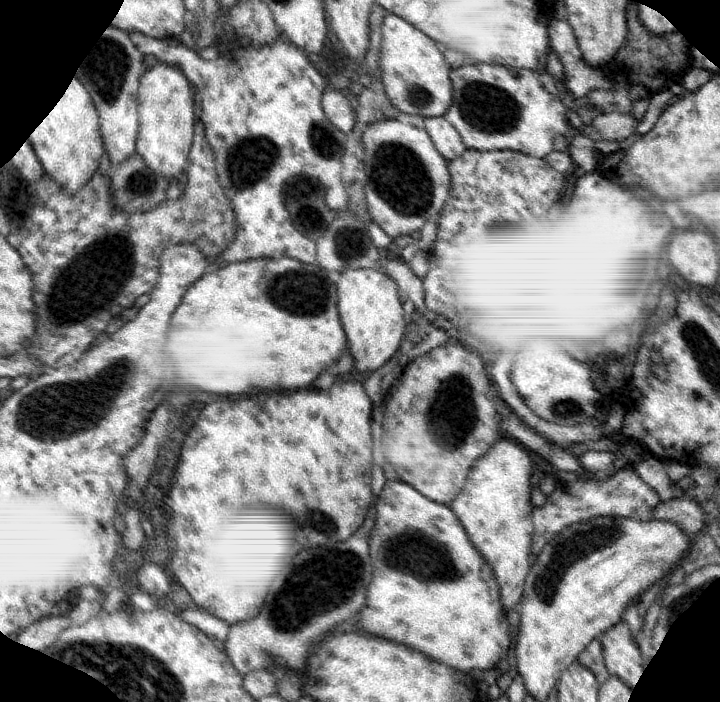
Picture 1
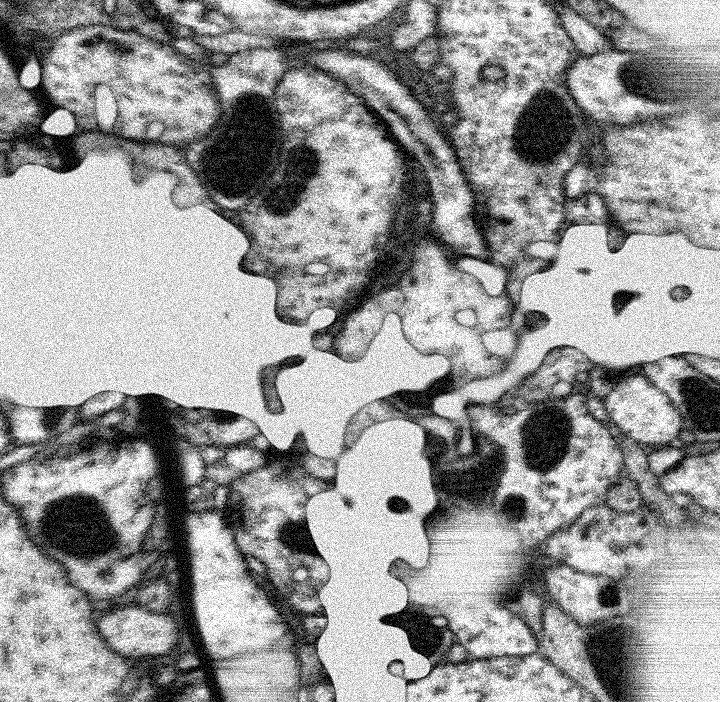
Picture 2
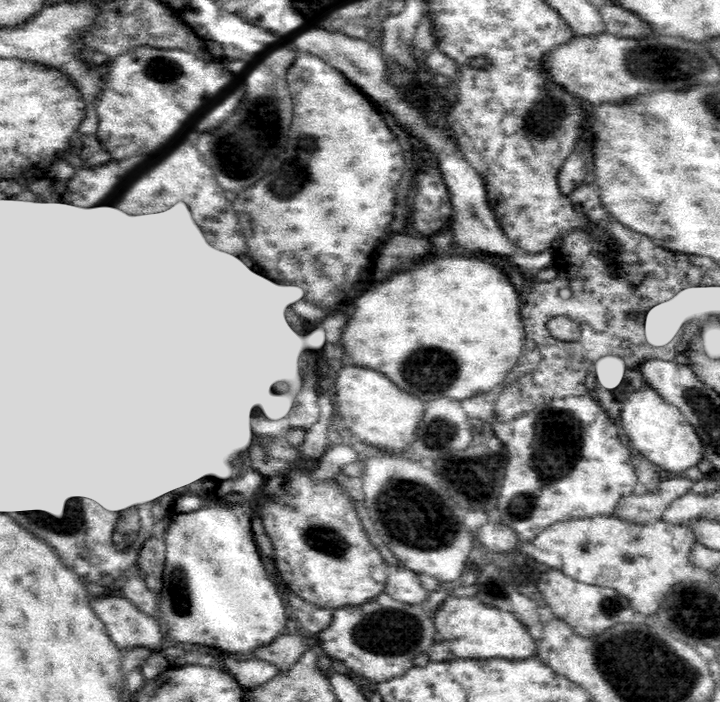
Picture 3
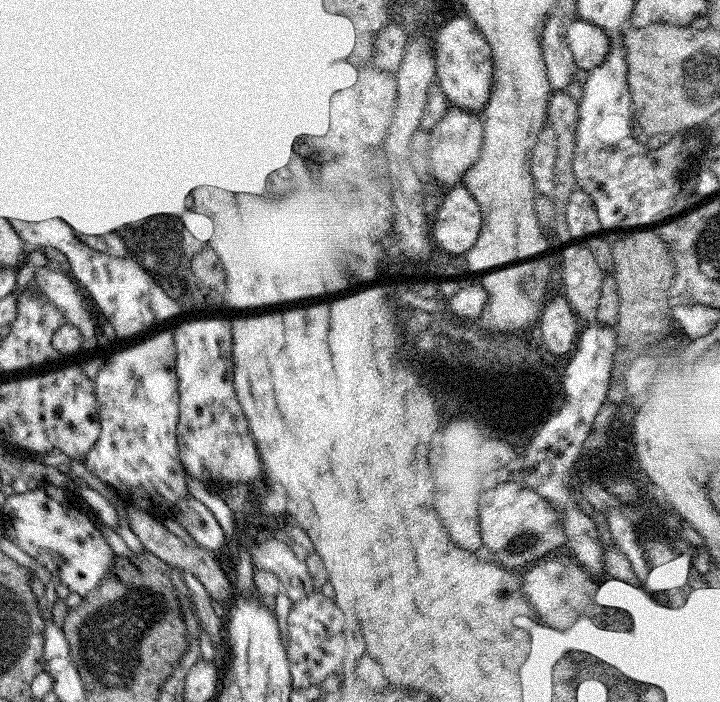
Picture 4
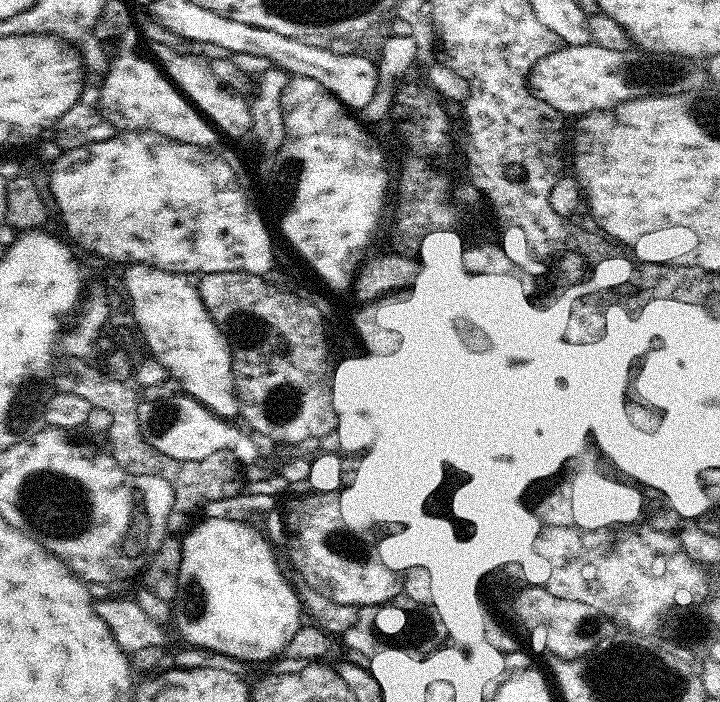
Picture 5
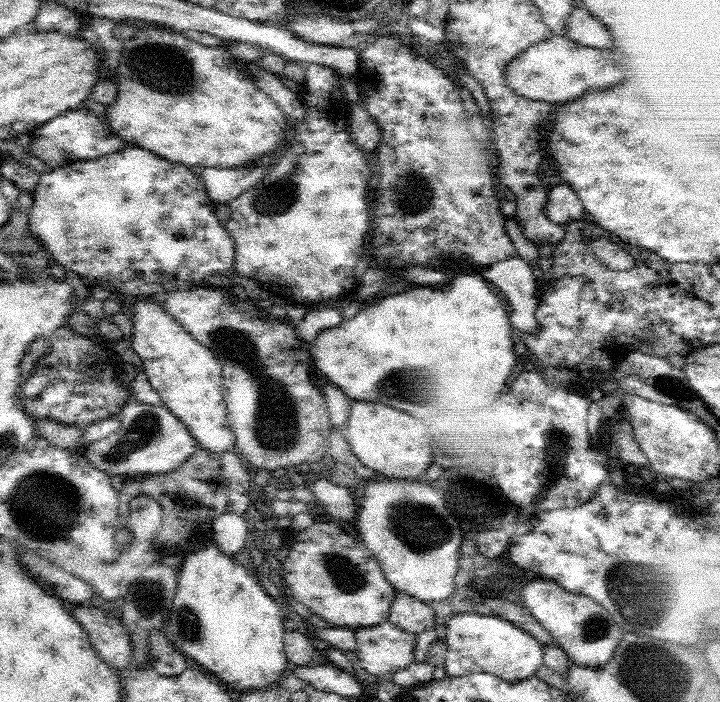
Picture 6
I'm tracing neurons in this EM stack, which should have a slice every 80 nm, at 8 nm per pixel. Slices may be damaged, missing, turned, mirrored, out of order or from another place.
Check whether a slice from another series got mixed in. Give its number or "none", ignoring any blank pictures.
4

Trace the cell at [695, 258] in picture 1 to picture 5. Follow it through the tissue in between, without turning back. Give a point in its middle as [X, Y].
[134, 631]

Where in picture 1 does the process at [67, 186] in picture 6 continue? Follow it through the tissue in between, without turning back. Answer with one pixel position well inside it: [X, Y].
[437, 588]

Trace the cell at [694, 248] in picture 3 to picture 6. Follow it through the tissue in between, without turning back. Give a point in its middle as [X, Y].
[670, 166]

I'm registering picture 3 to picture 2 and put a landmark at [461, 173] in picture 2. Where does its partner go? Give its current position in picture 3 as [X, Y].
[466, 160]

